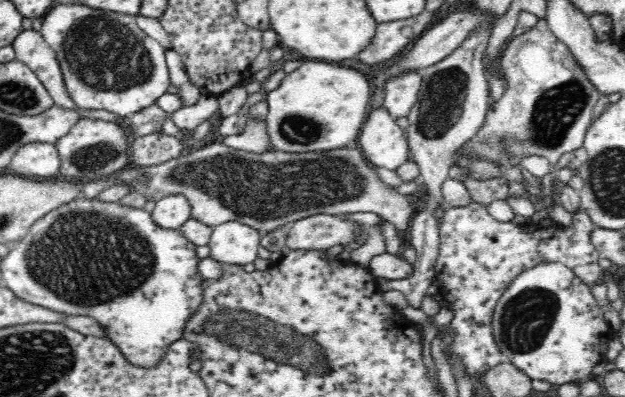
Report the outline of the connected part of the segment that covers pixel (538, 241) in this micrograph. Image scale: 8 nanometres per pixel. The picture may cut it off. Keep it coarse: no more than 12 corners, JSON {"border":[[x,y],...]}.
{"border":[[482,204],[450,207],[435,265],[451,348],[473,377],[508,361],[494,308],[526,270],[604,274],[575,227],[521,231]]}

